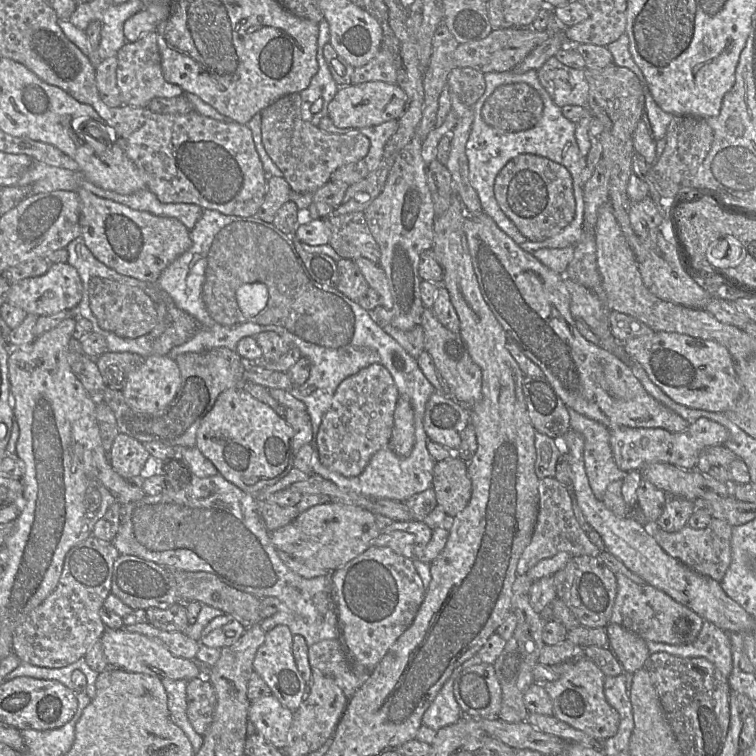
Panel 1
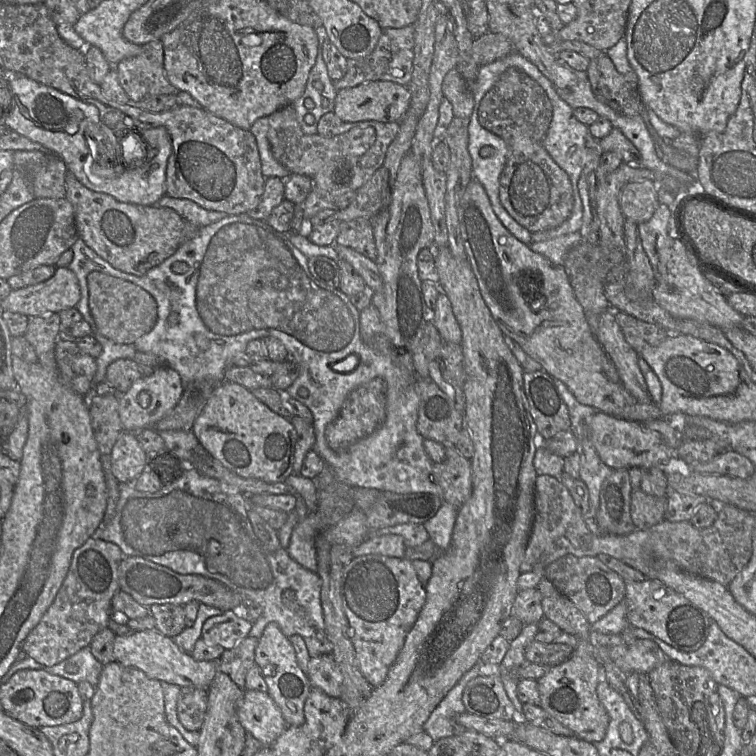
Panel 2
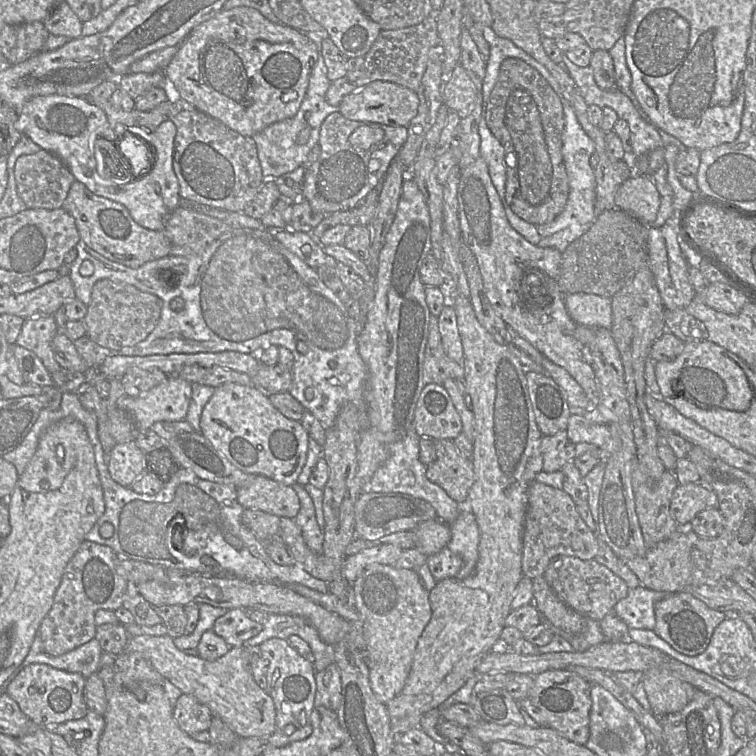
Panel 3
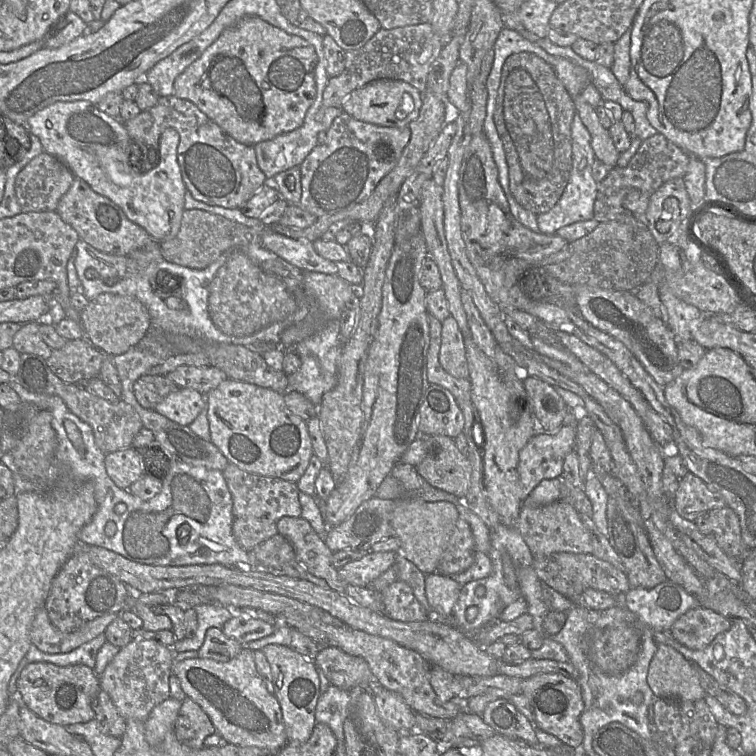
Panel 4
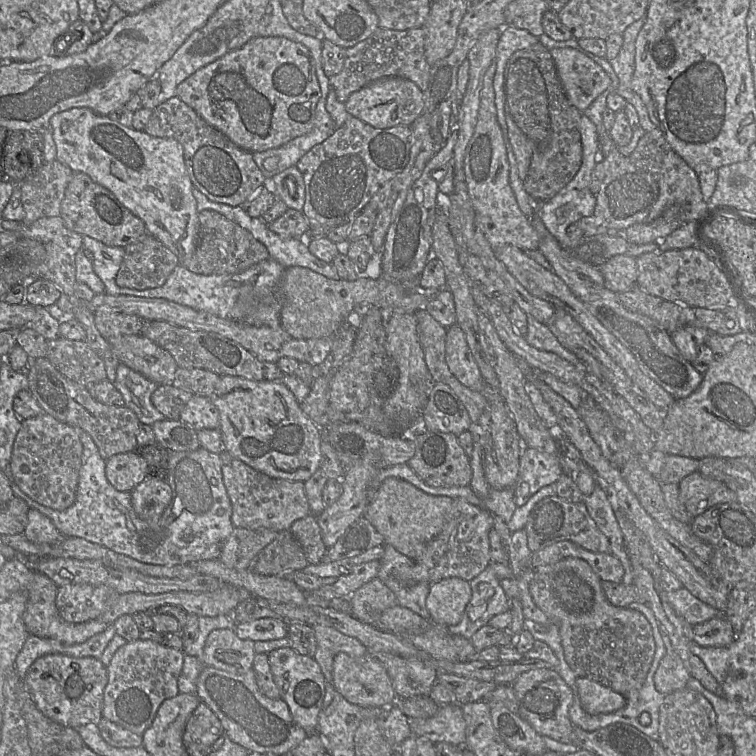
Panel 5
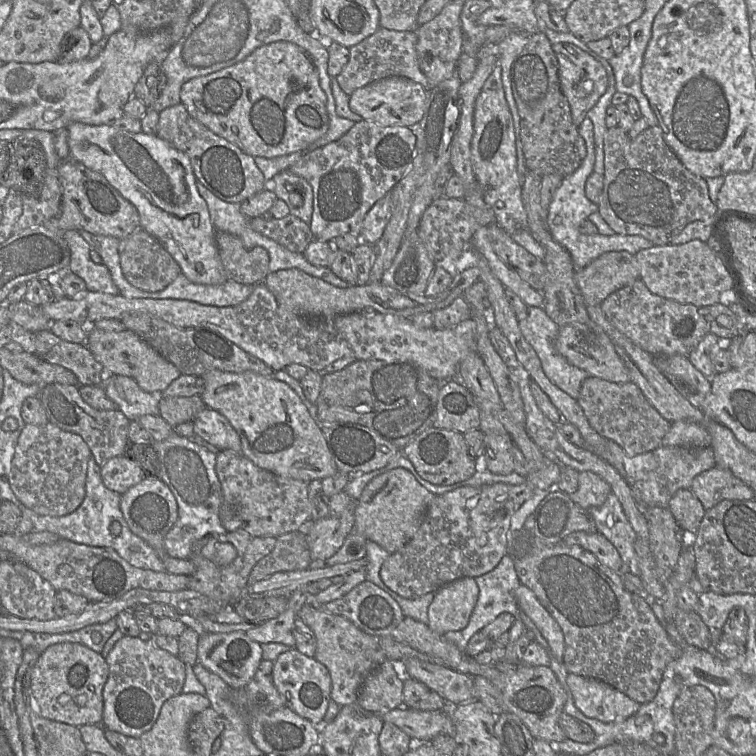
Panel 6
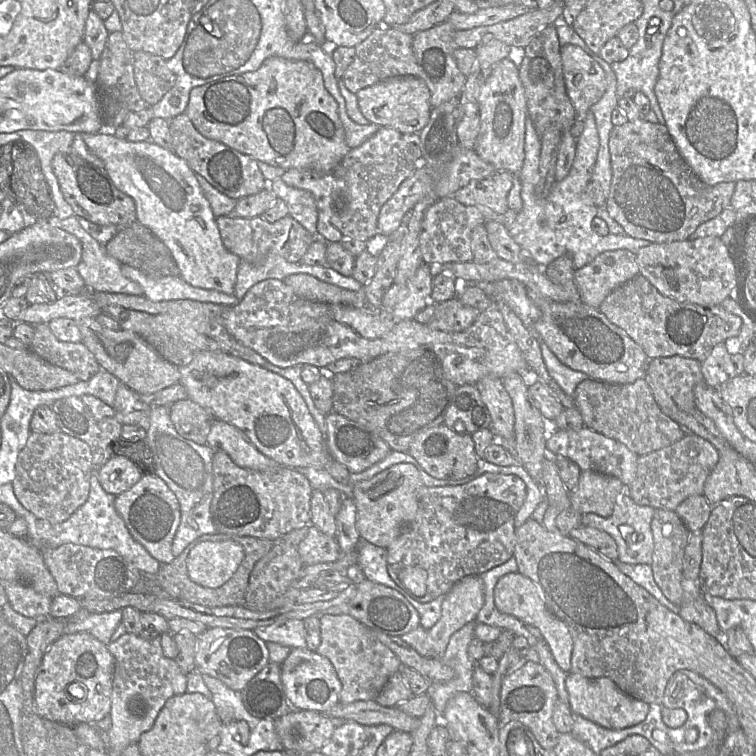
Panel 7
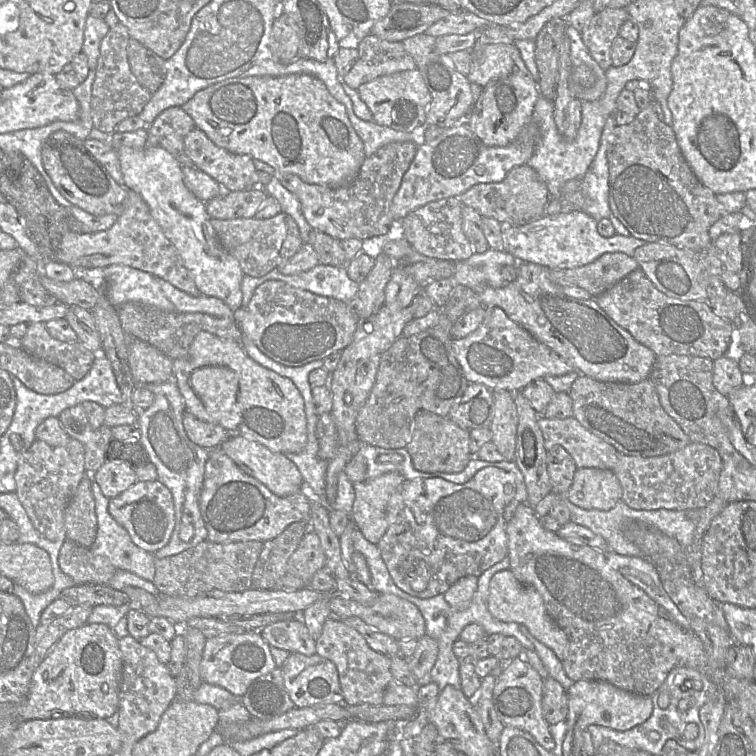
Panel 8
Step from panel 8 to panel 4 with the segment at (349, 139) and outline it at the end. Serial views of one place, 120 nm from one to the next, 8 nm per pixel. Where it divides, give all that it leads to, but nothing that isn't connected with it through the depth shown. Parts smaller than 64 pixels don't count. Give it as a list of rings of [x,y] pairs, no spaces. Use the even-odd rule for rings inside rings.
[[[246,16],[224,30],[203,54],[174,81],[173,95],[194,103],[236,141],[254,146],[299,128],[316,97],[315,48],[257,16]]]

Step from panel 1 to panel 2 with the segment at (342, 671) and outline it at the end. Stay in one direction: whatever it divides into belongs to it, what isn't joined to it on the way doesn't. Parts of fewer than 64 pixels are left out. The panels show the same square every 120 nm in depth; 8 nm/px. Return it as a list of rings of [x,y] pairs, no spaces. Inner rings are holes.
[[[332,653],[310,657],[308,678],[312,687],[321,689],[330,697],[340,698],[343,678]]]

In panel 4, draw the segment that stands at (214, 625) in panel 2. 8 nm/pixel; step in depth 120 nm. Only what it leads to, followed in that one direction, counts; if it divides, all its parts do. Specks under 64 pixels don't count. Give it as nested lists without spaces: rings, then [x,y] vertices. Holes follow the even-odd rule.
[[[236,613],[221,629],[223,633],[242,645],[269,636],[274,631],[274,626],[260,619],[254,619],[248,614]]]

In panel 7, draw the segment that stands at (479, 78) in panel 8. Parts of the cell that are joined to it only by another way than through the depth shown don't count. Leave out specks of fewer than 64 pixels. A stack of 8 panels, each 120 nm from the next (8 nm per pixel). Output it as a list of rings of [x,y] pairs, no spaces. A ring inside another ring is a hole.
[[[505,58],[495,64],[480,90],[478,103],[480,131],[475,143],[475,151],[483,161],[493,165],[497,171],[507,171],[513,174],[513,186],[507,199],[508,207],[519,213],[522,209],[519,174],[524,161],[524,139],[528,111],[525,91],[519,77],[519,68],[513,60]]]

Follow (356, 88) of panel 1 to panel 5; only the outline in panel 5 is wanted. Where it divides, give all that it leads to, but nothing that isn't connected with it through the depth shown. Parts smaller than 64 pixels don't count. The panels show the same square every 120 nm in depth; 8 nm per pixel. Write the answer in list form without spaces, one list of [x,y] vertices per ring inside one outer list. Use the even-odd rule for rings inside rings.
[[[382,78],[352,93],[345,102],[345,109],[355,118],[377,129],[411,126],[425,110],[424,93],[408,79]]]

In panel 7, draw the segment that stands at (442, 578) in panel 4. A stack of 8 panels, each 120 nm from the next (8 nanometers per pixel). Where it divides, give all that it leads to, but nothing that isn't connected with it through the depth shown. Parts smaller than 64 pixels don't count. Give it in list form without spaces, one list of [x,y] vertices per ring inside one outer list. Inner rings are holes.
[[[467,576],[445,595],[439,621],[427,630],[431,655],[441,659],[449,638],[473,621],[484,604],[484,584],[480,576]]]

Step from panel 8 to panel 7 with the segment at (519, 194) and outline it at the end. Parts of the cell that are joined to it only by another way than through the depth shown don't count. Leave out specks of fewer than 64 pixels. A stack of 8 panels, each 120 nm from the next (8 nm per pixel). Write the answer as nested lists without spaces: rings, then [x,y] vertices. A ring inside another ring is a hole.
[[[498,171],[490,177],[473,180],[453,195],[467,206],[486,206],[498,214],[509,210],[508,194],[513,186],[513,174]]]

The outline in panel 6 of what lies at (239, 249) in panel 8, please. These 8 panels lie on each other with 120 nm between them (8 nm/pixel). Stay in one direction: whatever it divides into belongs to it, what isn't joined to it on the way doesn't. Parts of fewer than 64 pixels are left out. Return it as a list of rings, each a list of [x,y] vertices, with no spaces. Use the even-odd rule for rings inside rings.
[[[289,214],[281,219],[250,219],[252,229],[296,253],[304,253],[314,237],[310,226]]]

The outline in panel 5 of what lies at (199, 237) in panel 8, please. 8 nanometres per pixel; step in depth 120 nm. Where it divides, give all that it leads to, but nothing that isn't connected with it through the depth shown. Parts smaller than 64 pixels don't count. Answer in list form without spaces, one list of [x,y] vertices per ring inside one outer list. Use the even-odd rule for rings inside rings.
[[[71,108],[55,114],[49,129],[56,146],[56,160],[73,172],[87,174],[94,182],[111,191],[135,216],[140,218],[148,234],[169,248],[179,259],[190,257],[196,250],[199,233],[197,201],[192,191],[194,185],[189,177],[183,146],[173,138],[154,137],[145,131],[126,127],[99,115],[89,108]]]

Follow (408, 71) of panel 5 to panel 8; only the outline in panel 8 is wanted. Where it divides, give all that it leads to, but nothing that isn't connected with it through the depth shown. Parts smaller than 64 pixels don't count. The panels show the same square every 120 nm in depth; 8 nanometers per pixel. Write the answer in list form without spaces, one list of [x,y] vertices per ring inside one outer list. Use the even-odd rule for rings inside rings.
[[[373,34],[362,39],[357,48],[359,58],[343,82],[354,90],[379,77],[417,68],[403,42],[383,40]]]

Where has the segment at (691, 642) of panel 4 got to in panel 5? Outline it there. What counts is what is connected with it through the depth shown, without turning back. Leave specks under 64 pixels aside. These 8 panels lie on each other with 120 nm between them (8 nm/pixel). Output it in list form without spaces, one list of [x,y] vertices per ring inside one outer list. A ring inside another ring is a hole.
[[[724,615],[716,616],[693,627],[694,643],[706,647],[724,647],[732,644],[737,633]]]

